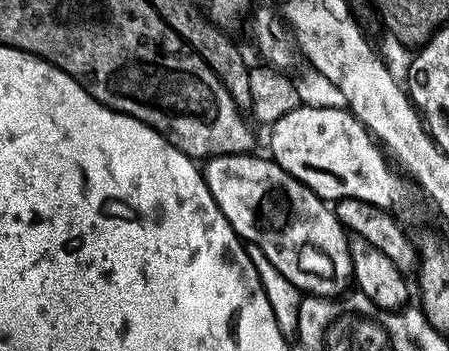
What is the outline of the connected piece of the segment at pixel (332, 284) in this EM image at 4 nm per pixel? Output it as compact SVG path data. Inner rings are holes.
M246 153L244 155L215 155L212 159L204 164L203 174L205 176L205 184L207 189L211 189L211 197L215 197L215 205L219 205L219 209L223 213L223 217L227 217L227 221L231 225L231 229L235 229L235 233L245 243L254 243L259 245L259 249L263 249L263 253L267 253L267 261L271 261L271 265L275 265L275 269L279 269L279 273L283 273L283 277L287 277L287 281L291 281L291 285L295 285L298 291L306 296L324 295L326 297L337 297L346 290L345 286L350 286L353 278L353 266L351 265L351 253L349 252L349 240L346 227L337 219L337 212L326 200L321 199L311 189L307 189L307 185L303 185L295 177L291 177L278 163L273 162L272 158L264 157L260 159L257 153Z

